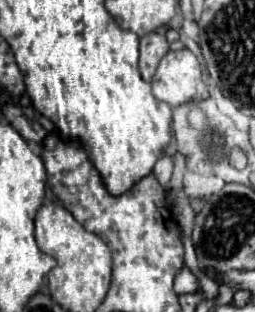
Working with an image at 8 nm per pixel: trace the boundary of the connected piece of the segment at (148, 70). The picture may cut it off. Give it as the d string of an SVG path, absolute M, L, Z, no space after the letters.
M146 34L140 38L140 74L146 82L152 80L158 62L168 50L168 40L162 34Z

